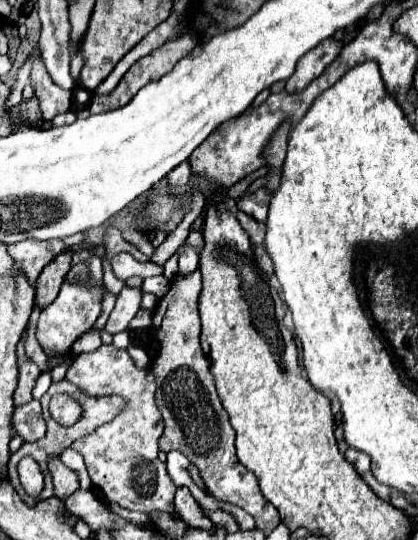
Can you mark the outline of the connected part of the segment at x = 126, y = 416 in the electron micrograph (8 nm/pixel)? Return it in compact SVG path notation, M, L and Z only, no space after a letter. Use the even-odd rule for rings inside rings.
M99 347L97 351L77 355L69 365L65 379L83 389L89 397L117 393L123 395L127 402L113 421L71 445L71 449L83 455L91 481L109 501L125 509L141 511L147 515L151 515L151 511L173 513L175 483L167 475L165 463L161 463L157 457L157 441L163 433L163 419L155 405L155 375L151 369L139 369L125 349Z

